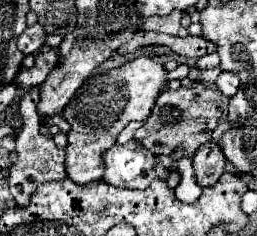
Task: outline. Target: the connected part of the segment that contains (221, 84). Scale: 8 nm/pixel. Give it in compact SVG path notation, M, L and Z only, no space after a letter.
M221 72L221 76L217 78L217 88L231 98L239 88L239 76L235 72Z

